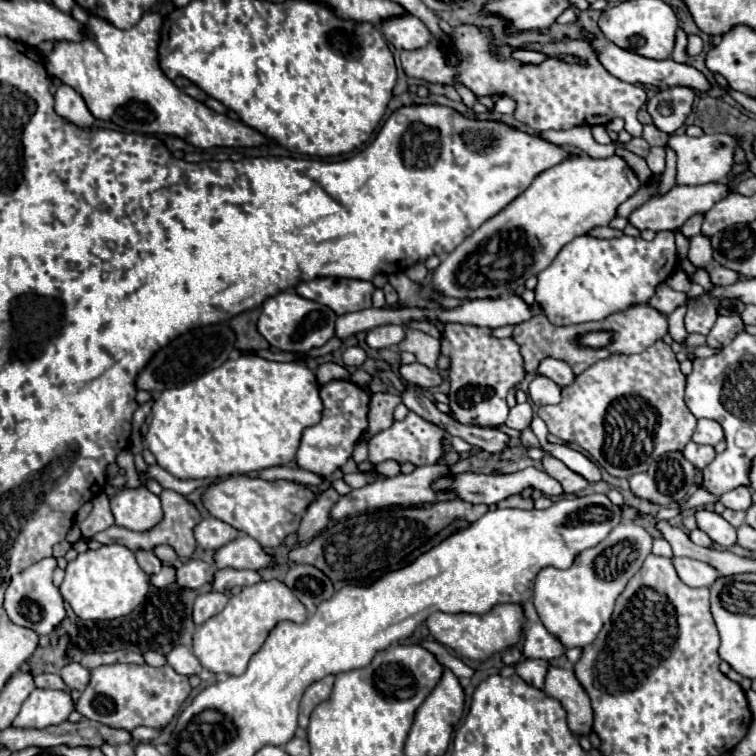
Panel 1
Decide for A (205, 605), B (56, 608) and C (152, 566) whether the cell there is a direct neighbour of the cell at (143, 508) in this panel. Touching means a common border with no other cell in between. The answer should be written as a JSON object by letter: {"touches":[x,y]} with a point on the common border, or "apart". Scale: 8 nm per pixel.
{"A":"apart","B":"apart","C":"apart"}

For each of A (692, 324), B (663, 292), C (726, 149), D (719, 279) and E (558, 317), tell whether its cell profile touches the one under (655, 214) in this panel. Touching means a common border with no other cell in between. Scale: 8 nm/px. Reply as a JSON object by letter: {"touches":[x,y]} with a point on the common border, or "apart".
{"A":"apart","B":"apart","C":{"touches":[699,184]},"D":"apart","E":{"touches":[665,230]}}

